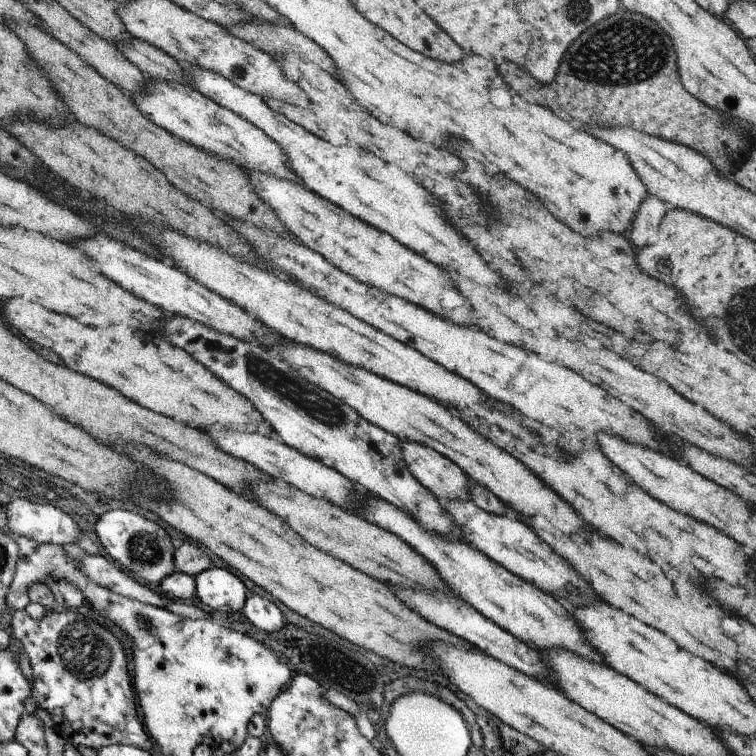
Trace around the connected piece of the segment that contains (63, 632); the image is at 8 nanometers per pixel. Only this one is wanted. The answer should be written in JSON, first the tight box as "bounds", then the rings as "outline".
{"bounds":[12,609,152,751],"outline":[[[24,609],[16,610],[12,615],[12,632],[28,655],[34,672],[34,690],[31,697],[36,701],[37,708],[50,714],[54,729],[67,743],[92,749],[116,744],[136,746],[144,751],[152,748],[152,740],[138,718],[140,710],[136,710],[126,654],[122,650],[122,644],[118,644],[120,638],[116,638],[112,630],[100,626],[98,617],[86,609],[66,609],[65,612],[48,609],[46,616],[40,620],[28,616]]]}

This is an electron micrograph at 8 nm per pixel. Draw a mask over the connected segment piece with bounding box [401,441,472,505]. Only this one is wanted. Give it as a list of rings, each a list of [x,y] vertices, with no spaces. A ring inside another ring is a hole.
[[[401,441],[405,463],[422,486],[446,505],[452,501],[472,501],[469,477],[450,459],[420,443]]]

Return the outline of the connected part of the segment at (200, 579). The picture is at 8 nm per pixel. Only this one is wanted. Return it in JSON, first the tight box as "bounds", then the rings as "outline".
{"bounds":[194,568,246,610],"outline":[[[210,568],[194,577],[196,595],[213,610],[240,610],[246,601],[246,586],[226,568]]]}

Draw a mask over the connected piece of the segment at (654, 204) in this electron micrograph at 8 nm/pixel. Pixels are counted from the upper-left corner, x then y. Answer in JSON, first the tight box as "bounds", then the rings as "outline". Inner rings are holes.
{"bounds":[626,195,668,250],"outline":[[[648,195],[639,206],[633,226],[626,236],[636,250],[659,240],[659,226],[668,206],[657,196]]]}

